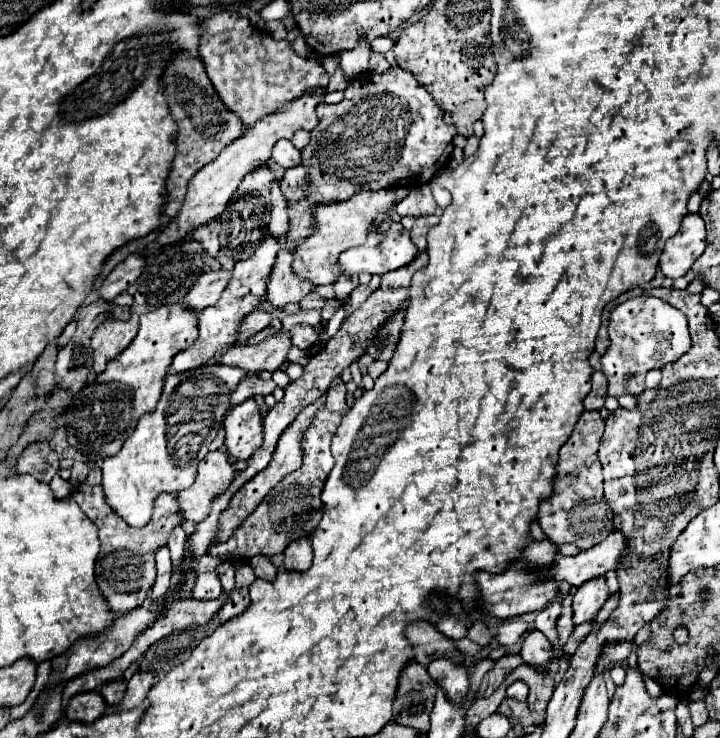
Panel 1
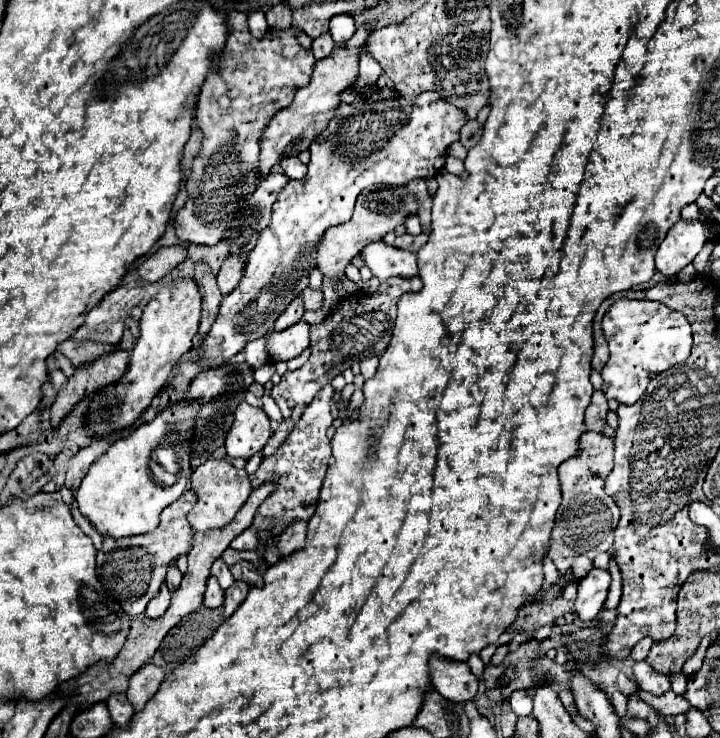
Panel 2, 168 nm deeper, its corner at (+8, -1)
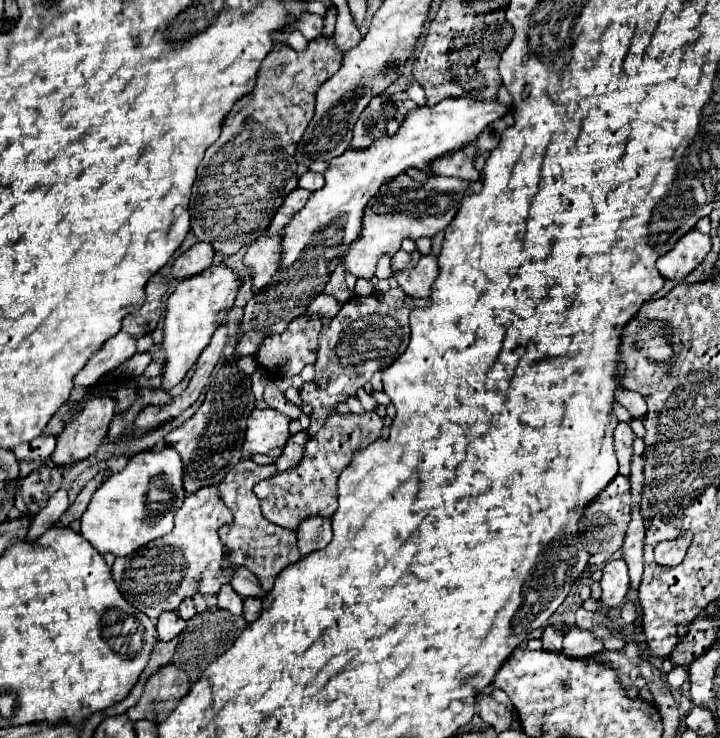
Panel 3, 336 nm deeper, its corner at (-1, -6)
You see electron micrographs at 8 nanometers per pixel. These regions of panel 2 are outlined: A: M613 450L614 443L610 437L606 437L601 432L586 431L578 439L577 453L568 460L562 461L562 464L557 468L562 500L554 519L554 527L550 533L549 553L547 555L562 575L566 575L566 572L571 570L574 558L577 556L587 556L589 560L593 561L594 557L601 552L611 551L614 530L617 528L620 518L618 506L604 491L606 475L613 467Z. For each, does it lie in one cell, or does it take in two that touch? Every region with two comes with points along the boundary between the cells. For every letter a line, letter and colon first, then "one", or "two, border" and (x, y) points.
A: one

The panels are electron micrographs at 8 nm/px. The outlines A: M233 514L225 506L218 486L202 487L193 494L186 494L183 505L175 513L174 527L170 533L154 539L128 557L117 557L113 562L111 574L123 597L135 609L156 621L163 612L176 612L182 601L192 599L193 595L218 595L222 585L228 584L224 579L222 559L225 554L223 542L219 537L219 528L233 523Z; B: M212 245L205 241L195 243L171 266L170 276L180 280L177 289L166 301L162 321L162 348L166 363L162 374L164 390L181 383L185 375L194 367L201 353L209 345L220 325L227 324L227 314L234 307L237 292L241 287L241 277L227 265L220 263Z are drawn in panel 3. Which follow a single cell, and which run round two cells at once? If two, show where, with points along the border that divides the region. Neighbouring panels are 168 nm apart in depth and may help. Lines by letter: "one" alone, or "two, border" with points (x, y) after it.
A: one
B: two, border (217, 260), (201, 272), (180, 280)

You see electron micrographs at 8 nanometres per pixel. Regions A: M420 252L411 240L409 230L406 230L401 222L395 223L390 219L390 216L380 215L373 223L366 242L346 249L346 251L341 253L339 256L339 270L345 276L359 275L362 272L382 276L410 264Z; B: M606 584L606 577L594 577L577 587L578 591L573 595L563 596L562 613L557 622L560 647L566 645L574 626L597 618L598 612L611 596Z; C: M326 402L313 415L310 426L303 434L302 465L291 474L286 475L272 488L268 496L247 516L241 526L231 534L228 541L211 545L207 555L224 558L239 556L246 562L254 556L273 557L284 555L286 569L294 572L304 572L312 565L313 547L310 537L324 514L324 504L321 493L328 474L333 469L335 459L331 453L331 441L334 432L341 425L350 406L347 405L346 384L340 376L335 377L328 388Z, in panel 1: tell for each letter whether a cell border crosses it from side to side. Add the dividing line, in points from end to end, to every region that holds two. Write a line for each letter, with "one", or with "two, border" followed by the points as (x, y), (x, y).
A: one
B: two, border (573, 595), (570, 605), (574, 625)
C: two, border (309, 537), (305, 535), (291, 541), (285, 547), (283, 554)

